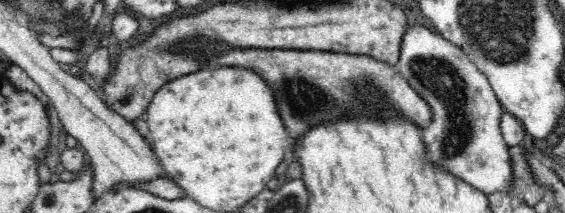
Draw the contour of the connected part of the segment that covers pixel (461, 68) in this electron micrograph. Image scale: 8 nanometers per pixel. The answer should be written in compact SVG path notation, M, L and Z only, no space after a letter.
M412 25L406 30L406 35L401 41L400 57L395 67L409 86L416 90L418 96L426 100L432 110L430 123L421 131L423 142L427 147L427 160L435 165L441 165L455 177L459 177L486 194L498 191L510 193L513 186L510 147L505 142L500 127L504 111L487 75L484 75L457 45L446 40L441 34L432 33L430 29L420 25Z

